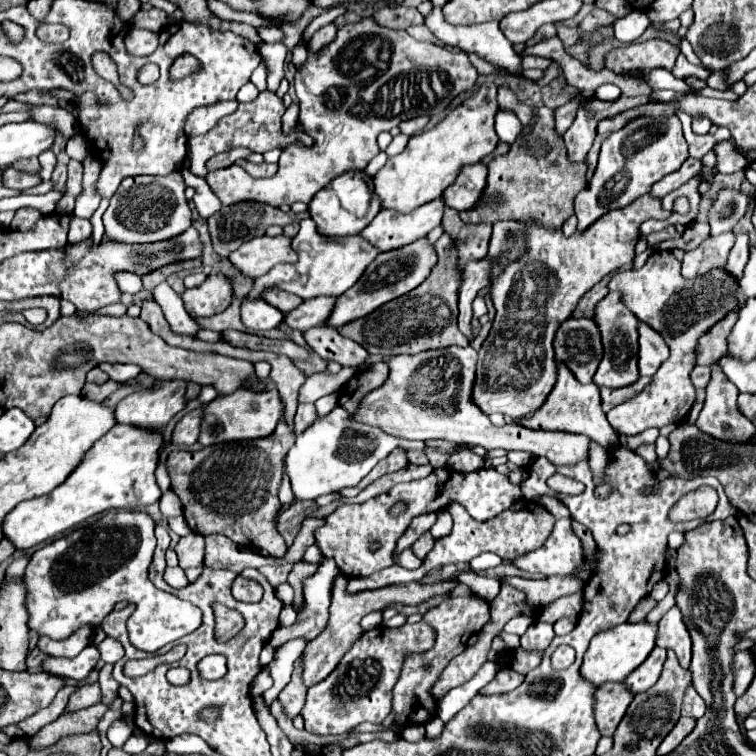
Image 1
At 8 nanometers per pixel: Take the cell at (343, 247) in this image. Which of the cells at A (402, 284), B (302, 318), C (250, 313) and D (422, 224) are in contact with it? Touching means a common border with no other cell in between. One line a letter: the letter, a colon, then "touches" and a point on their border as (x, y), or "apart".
A: touches (361, 275)
B: touches (320, 296)
C: touches (253, 300)
D: touches (370, 242)

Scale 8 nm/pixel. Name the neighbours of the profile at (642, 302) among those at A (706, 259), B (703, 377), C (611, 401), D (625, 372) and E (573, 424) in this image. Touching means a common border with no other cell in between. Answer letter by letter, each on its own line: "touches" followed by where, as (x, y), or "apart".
A: touches (699, 275)
B: touches (691, 377)
C: touches (629, 398)
D: touches (625, 304)
E: touches (611, 425)

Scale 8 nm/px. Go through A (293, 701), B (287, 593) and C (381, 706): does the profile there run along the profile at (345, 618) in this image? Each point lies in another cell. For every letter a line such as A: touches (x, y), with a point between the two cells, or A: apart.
A: touches (302, 672)
B: apart
C: touches (338, 663)

